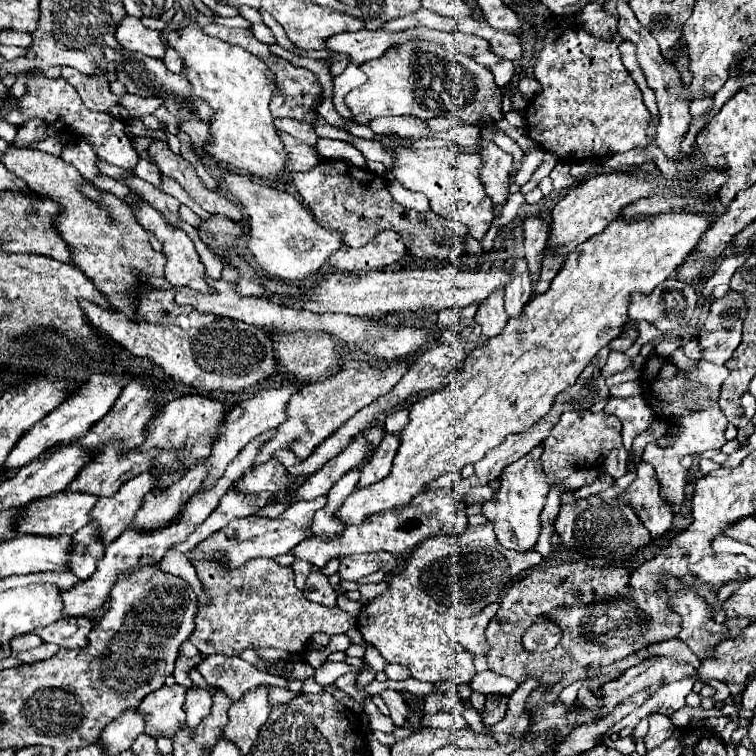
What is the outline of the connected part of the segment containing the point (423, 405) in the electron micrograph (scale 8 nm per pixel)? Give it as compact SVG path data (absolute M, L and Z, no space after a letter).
M660 213L634 221L616 219L602 233L578 245L566 257L566 263L552 281L550 289L526 305L524 317L508 319L508 325L500 337L488 339L484 345L472 351L472 357L464 361L460 381L444 387L442 391L430 393L410 407L410 419L400 433L400 449L394 457L390 475L368 487L354 489L334 513L336 519L344 521L346 525L362 525L376 513L386 513L408 505L412 497L424 493L428 483L436 477L448 471L462 471L468 463L480 461L512 433L526 433L550 411L556 395L576 383L578 375L592 361L592 357L622 333L624 325L628 323L626 311L630 305L630 295L650 293L656 285L668 279L696 247L702 233L710 227L710 221L710 217L694 213Z

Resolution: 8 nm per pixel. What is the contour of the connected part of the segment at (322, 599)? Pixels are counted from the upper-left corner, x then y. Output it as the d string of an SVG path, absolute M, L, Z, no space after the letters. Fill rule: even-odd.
M312 567L312 573L308 575L308 581L304 587L304 595L310 601L318 601L328 607L334 607L334 603L336 603L336 593L334 593L332 585L328 583L328 577L320 575L318 567Z

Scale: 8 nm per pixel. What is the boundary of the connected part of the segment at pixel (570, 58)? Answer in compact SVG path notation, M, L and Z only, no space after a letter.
M568 29L560 41L542 49L542 55L534 65L534 77L542 85L542 93L534 97L524 111L526 131L542 149L558 155L562 161L584 161L630 151L634 147L646 147L650 113L638 85L622 65L618 43L618 37L614 41L600 41L584 29Z

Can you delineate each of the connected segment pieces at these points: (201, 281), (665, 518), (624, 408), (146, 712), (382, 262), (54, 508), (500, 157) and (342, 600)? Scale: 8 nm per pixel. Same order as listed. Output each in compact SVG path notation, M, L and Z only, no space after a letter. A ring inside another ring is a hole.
M140 197L132 199L132 203L136 203L134 215L136 215L138 223L140 223L146 231L154 233L154 235L158 237L158 241L164 245L162 253L164 253L166 259L168 259L168 261L166 261L166 279L170 281L170 285L172 285L172 287L190 287L190 289L200 291L200 293L210 293L210 291L214 293L214 289L212 289L212 287L206 283L206 279L204 279L206 269L204 269L204 265L202 265L202 261L200 261L196 249L194 249L194 243L190 241L190 237L188 237L182 229L176 229L176 227L168 225L168 223L164 221L164 217L162 217L156 209L152 209L150 205L146 205Z
M648 463L638 465L638 477L628 487L626 501L638 513L652 539L662 539L670 533L674 515L670 511L670 505L662 501L658 481L654 479L654 469Z
M642 395L638 397L610 397L606 411L616 415L622 421L622 442L626 449L629 460L636 464L641 461L641 457L632 455L634 437L650 427L654 421L654 413L650 411L650 405L646 405L646 399Z
M164 685L162 689L146 695L146 699L142 699L142 703L138 705L138 713L142 713L146 719L144 733L154 739L174 739L184 725L184 697L186 689L182 685Z
M382 231L376 235L372 243L368 243L362 249L350 249L342 247L334 255L330 255L330 265L346 271L372 271L372 269L384 269L392 263L398 263L406 255L406 245L402 237L396 231Z
M58 493L52 495L50 499L38 501L38 503L30 503L22 509L14 531L18 535L48 535L48 537L60 537L60 535L74 535L74 531L82 529L84 525L90 523L90 509L94 507L94 503L98 501L98 497L94 495L86 495L86 493Z
M480 139L478 145L482 147L478 153L482 155L482 183L492 197L494 207L504 205L510 195L510 167L512 155L504 153L496 143Z
M337 592L337 605L345 612L351 614L354 618L359 617L362 609L362 603L360 601L349 600L340 592Z

